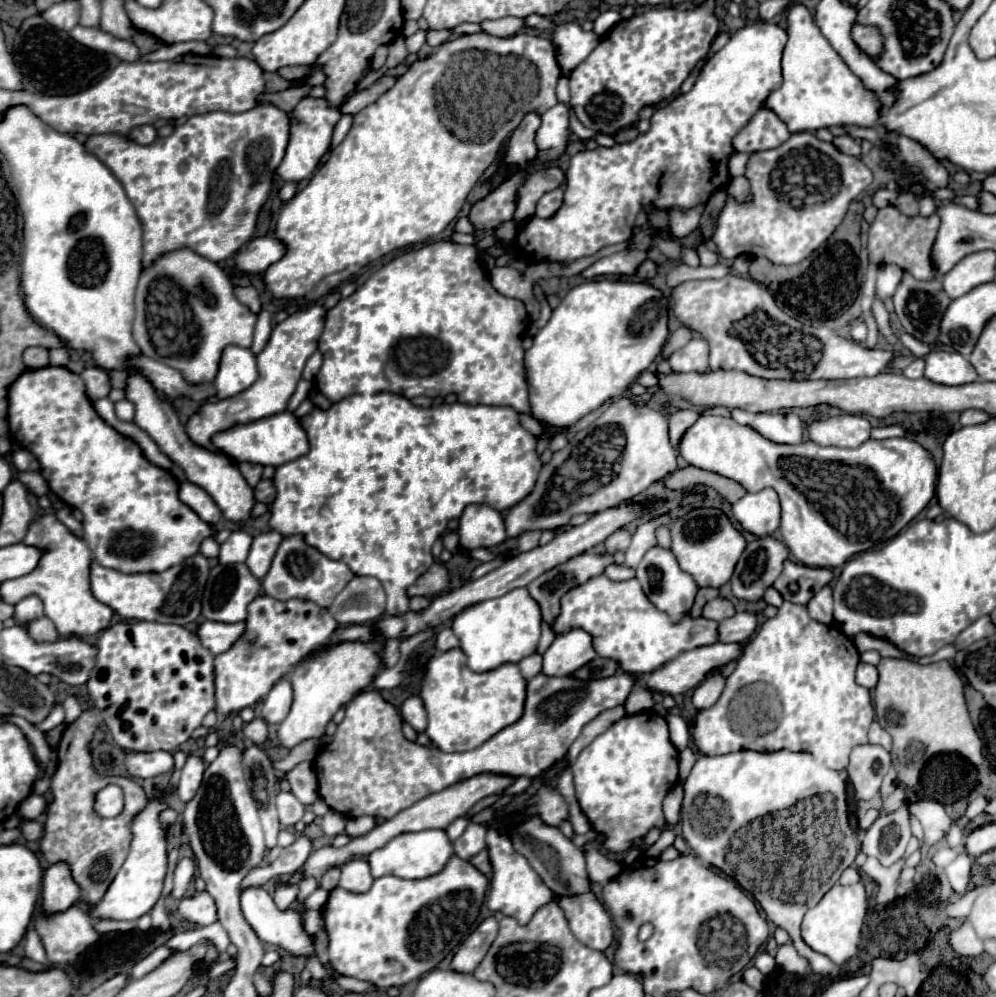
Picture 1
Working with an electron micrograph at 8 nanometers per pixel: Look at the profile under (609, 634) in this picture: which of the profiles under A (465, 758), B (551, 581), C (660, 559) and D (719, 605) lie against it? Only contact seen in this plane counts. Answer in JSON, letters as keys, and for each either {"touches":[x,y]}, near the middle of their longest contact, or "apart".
{"A":{"touches":[630,672]},"B":{"touches":[571,590]},"C":{"touches":[656,606]},"D":{"touches":[710,619]}}

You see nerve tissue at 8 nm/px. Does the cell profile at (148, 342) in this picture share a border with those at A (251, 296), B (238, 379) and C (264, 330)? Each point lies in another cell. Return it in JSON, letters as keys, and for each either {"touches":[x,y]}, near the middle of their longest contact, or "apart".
{"A":{"touches":[242,302]},"B":{"touches":[221,356]},"C":{"touches":[253,330]}}

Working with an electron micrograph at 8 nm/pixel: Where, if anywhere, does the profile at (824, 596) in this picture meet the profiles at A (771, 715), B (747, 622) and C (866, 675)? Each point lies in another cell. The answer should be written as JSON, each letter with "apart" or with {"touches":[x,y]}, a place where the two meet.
{"A":{"touches":[816,620]},"B":"apart","C":"apart"}

